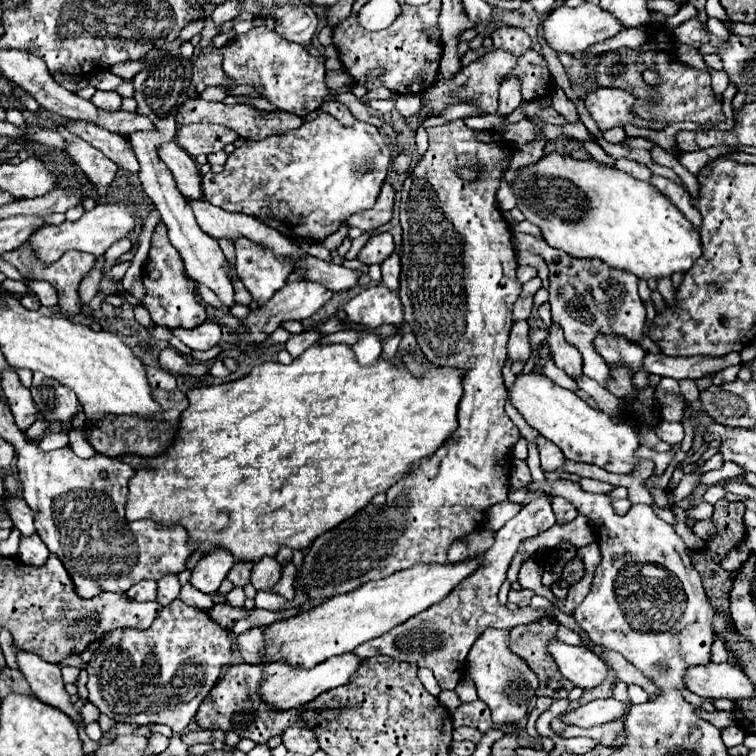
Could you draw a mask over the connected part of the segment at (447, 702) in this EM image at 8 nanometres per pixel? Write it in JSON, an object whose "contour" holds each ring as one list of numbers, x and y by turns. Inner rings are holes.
{"contour":[[441,690,441,694,439,694,439,702,441,702,449,712,453,712,453,710,461,704,461,700,459,700,459,696,457,696,455,690,451,690,451,692,443,692,443,690]]}

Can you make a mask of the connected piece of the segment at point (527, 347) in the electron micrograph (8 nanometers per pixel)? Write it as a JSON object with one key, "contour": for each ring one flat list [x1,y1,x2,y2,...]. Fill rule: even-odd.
{"contour":[[515,322,511,328,509,344,507,344,509,360,511,362,527,362,531,358,531,344,529,344,529,326,527,322]]}

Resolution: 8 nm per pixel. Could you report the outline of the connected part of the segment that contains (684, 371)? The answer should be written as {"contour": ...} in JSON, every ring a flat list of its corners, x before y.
{"contour":[[739,352,725,354,721,358,709,356,693,356,693,358,671,358,665,354,647,354,645,356,645,370,657,376,669,376,675,380,681,378,701,378,709,372,719,372,731,364,741,364]]}

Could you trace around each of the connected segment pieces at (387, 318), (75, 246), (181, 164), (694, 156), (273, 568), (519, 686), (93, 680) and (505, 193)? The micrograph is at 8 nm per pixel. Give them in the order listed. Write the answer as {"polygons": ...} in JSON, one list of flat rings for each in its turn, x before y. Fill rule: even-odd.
{"polygons":[[[381,282,355,294,349,302,339,306,339,312,343,312,349,320,369,328,379,328,383,324,403,324,403,304,397,292,391,292]],[[117,200,117,202,97,202,93,210,85,212,77,222,63,222,59,226,47,224,45,228,39,228,29,240,37,256,41,258,43,264,51,264,61,258,63,252,67,250,79,250,79,252,89,252,93,256,105,254,105,250,115,244,117,240,129,236,135,230,135,202,133,200]],[[175,140,161,144,157,148,159,158,167,164,167,168,173,172,177,188,183,196,191,196,191,200,203,198,201,192,201,174,197,164,193,164,191,156,187,156,187,152,181,152,181,148,175,144]],[[713,146,713,148,705,148,705,150,697,150,697,152,685,152,679,156,679,162,691,172,691,174,699,174,701,168,707,166,709,160,715,160,717,156,725,154,725,152,733,152,733,148,727,146]],[[263,556,255,562,251,572,251,584,255,590,273,590,273,586,281,578,281,564,273,556]],[[487,628,487,632,483,632,483,636,477,638,467,656,467,670,477,686,477,696,491,708,495,724,505,724,505,722,519,724,527,716,529,710,527,704,535,696,539,684,529,664,525,660,519,660,519,656,511,652,507,640,509,640,507,628,503,630]],[[179,598,161,610,159,618,147,630,115,628,93,644,93,656,87,664,89,702,115,722,131,724,167,724,175,736,181,736,187,724,195,718,197,708,219,682,221,672,231,664,233,642,231,632,209,618,205,610,187,606]],[[501,180,501,188,497,190,497,204,503,210,511,210,517,204,517,196,515,196,513,188,509,184,505,184,503,180]]]}

